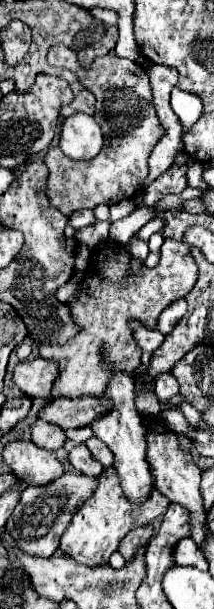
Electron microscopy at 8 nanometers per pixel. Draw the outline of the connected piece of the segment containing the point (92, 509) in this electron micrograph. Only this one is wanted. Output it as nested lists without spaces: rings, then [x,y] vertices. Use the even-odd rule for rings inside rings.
[[[109,467],[99,477],[99,489],[95,489],[93,497],[87,499],[83,509],[79,509],[75,513],[75,519],[67,527],[67,533],[63,533],[59,551],[65,557],[71,557],[71,559],[75,559],[75,561],[79,561],[83,565],[91,565],[91,567],[107,565],[109,557],[119,549],[121,539],[131,529],[153,523],[161,513],[165,513],[167,505],[169,505],[169,499],[165,495],[161,495],[157,489],[153,489],[151,499],[145,501],[143,505],[129,505],[129,501],[125,499],[123,491],[121,491],[119,477],[117,477],[115,469]]]

